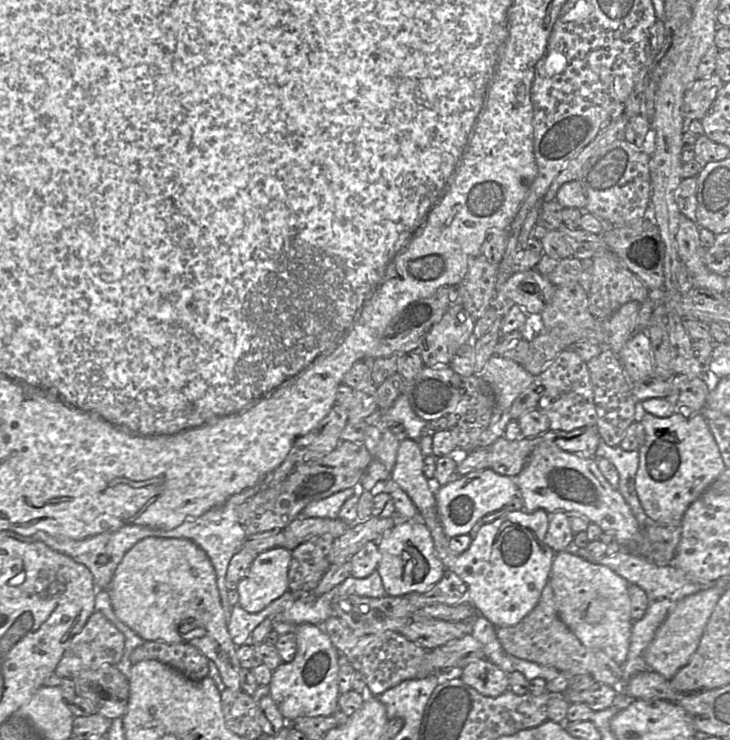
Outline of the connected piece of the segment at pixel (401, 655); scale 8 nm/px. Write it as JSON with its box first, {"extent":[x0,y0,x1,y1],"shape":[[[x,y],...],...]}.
{"extent":[316,616,447,696],"shape":[[[331,616],[321,625],[316,626],[328,635],[337,652],[344,655],[352,668],[362,675],[368,691],[373,696],[382,694],[402,681],[422,679],[441,671],[447,671],[434,669],[426,661],[427,650],[409,641],[398,632],[384,631],[367,635],[355,633],[337,616]]]}

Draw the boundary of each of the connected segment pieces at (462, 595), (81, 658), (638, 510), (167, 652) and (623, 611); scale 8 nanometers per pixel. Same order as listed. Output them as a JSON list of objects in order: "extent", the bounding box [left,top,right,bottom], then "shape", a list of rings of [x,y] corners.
[{"extent":[403,570,468,607],"shape":[[[445,570],[441,580],[425,593],[410,593],[403,597],[406,597],[417,607],[432,604],[455,606],[468,600],[465,583],[454,572],[449,570]]]},{"extent":[54,611,125,678],"shape":[[[94,611],[82,630],[76,634],[64,651],[54,673],[61,678],[70,678],[80,671],[93,670],[104,664],[115,666],[122,658],[125,637],[101,612]]]},{"extent":[595,439,651,528],"shape":[[[601,439],[595,457],[604,457],[614,465],[619,476],[617,490],[643,528],[651,519],[645,514],[635,489],[635,477],[639,463],[638,451],[625,451],[619,446],[611,447]]]},{"extent":[130,641,209,681],"shape":[[[145,641],[130,654],[132,665],[142,660],[162,662],[194,681],[202,680],[209,674],[209,659],[196,647],[189,644]]]},{"extent":[549,551,633,666],"shape":[[[561,551],[554,556],[549,583],[560,620],[585,647],[603,651],[622,666],[627,658],[633,624],[629,582],[606,566]]]}]

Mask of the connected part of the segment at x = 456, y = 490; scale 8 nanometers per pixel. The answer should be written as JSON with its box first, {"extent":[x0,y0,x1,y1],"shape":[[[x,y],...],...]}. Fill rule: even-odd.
{"extent":[435,468,518,538],"shape":[[[491,468],[455,476],[435,494],[437,511],[443,531],[448,538],[469,534],[473,526],[484,516],[502,509],[518,493],[514,479],[496,473]]]}

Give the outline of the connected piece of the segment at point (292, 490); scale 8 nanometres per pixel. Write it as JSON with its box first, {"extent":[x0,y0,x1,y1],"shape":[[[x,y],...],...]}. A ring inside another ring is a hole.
{"extent":[236,441,372,536],"shape":[[[341,441],[333,451],[321,458],[296,463],[281,481],[259,491],[242,503],[236,511],[246,536],[274,529],[282,530],[300,515],[309,503],[347,488],[358,488],[372,459],[363,442]]]}

